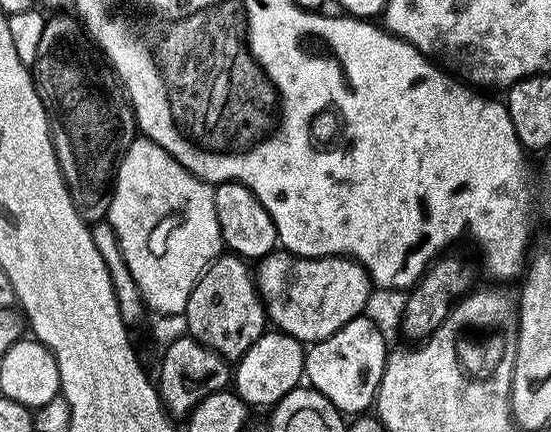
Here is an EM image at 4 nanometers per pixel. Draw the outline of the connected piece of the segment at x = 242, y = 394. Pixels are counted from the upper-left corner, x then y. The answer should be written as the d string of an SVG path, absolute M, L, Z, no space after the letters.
M266 330L242 354L242 358L234 364L234 391L245 405L256 408L271 409L273 404L277 404L290 390L301 387L305 379L304 374L304 354L306 348L301 341L287 336L285 332L279 330Z

